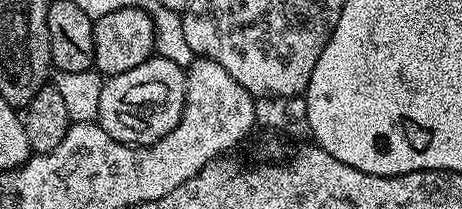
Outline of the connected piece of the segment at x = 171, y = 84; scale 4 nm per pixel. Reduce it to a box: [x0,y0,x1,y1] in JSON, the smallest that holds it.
[98,54,185,144]

